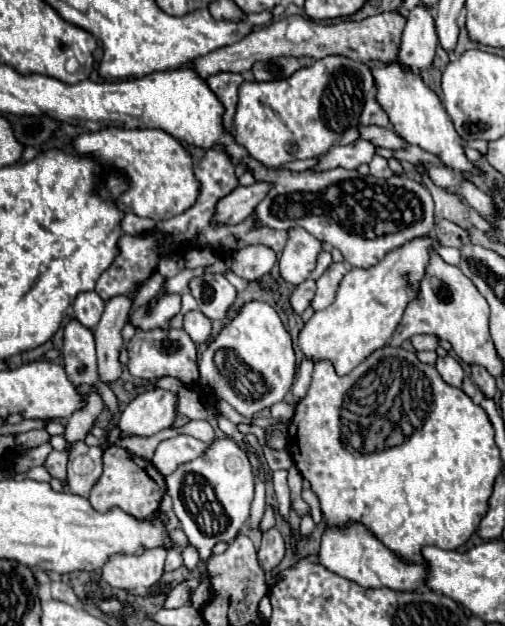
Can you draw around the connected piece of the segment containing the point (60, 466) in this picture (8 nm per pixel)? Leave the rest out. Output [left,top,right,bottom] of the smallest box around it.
[44,449,70,489]

